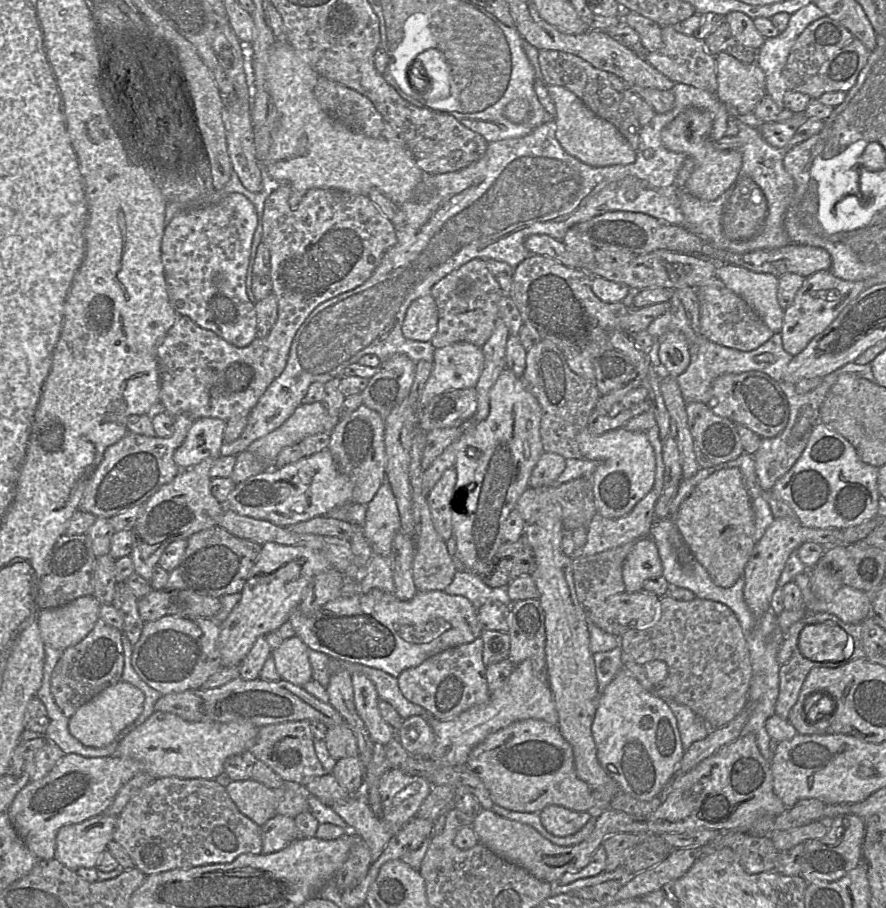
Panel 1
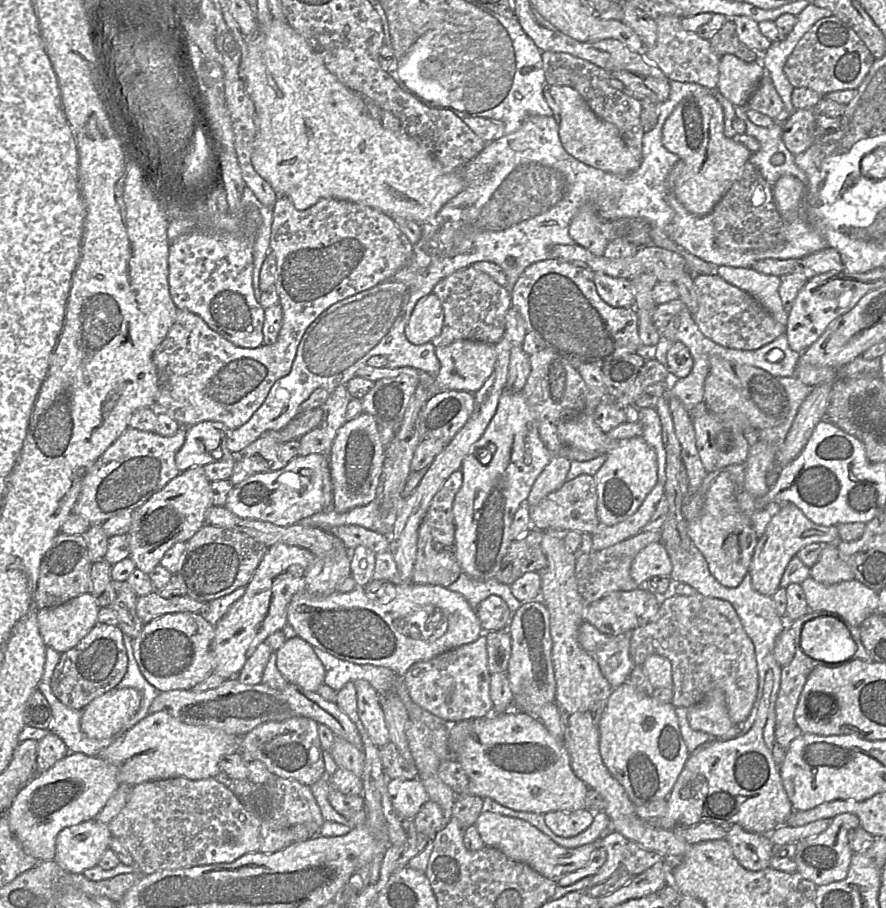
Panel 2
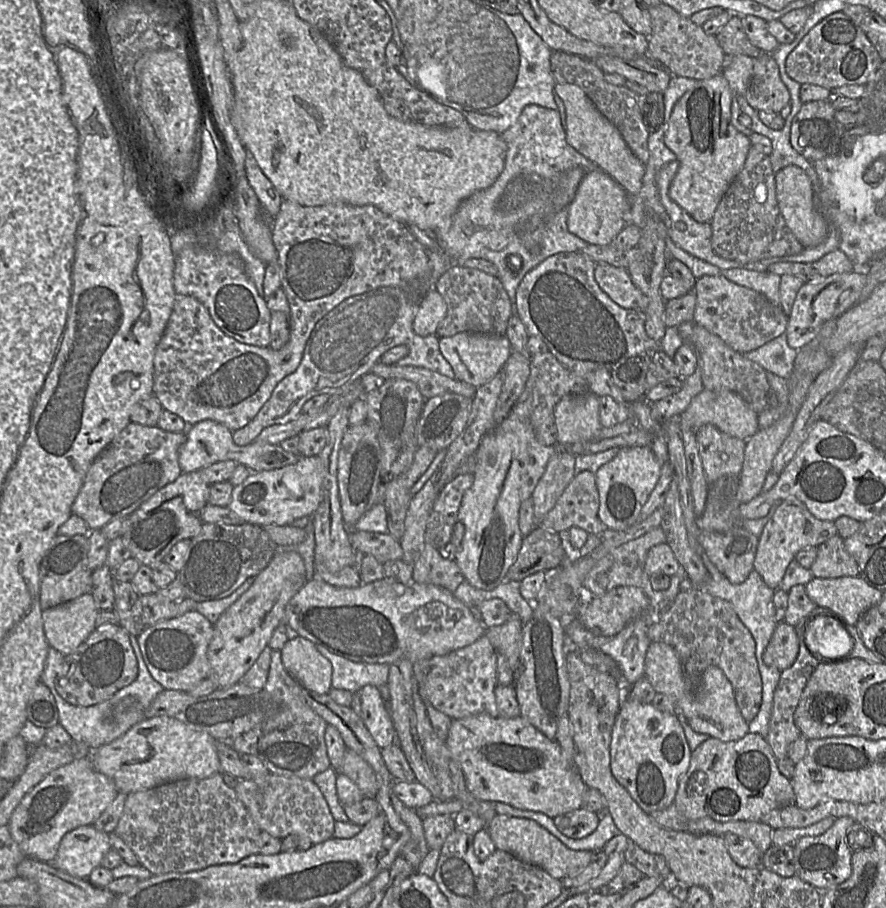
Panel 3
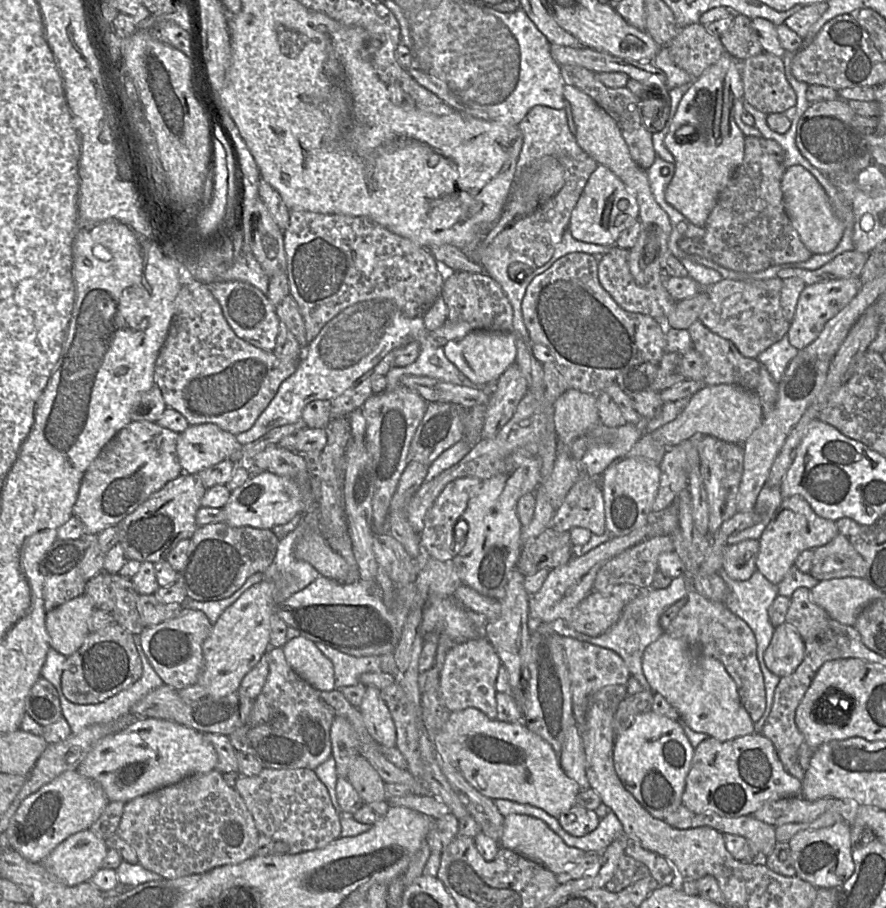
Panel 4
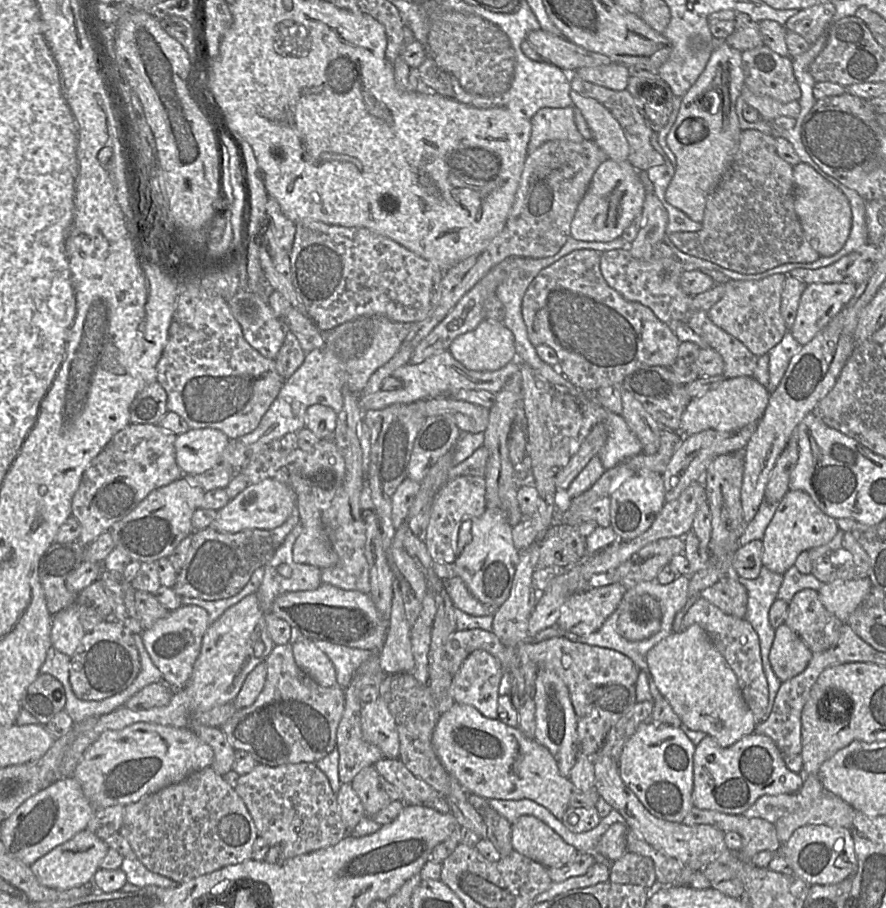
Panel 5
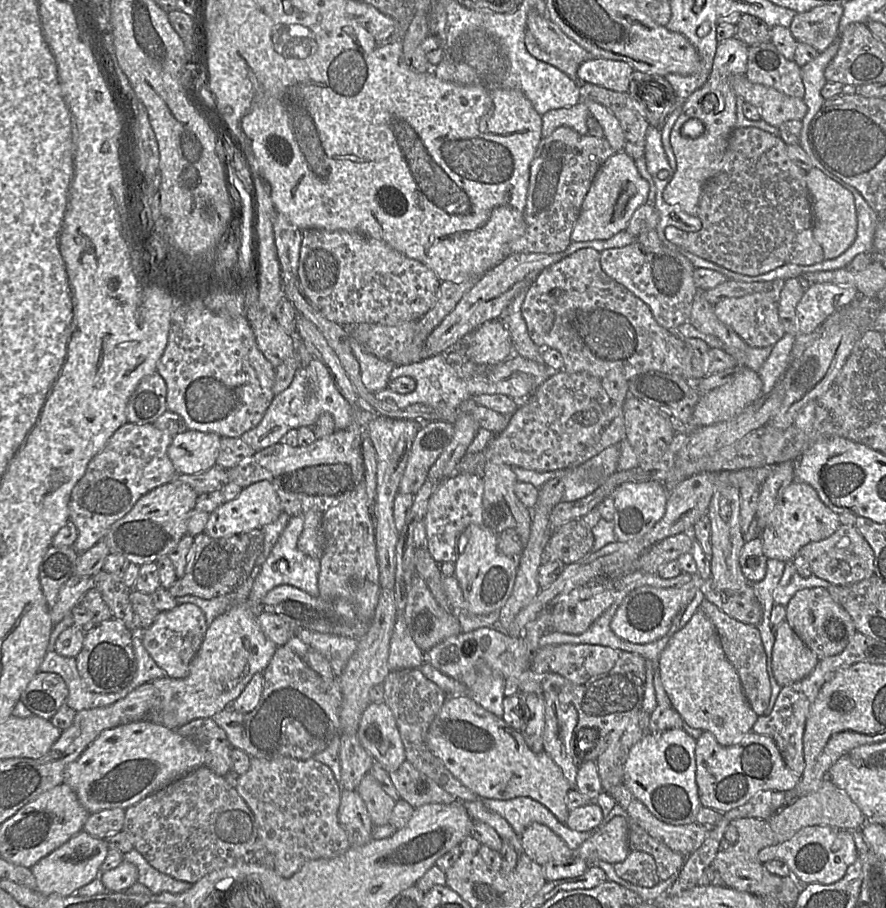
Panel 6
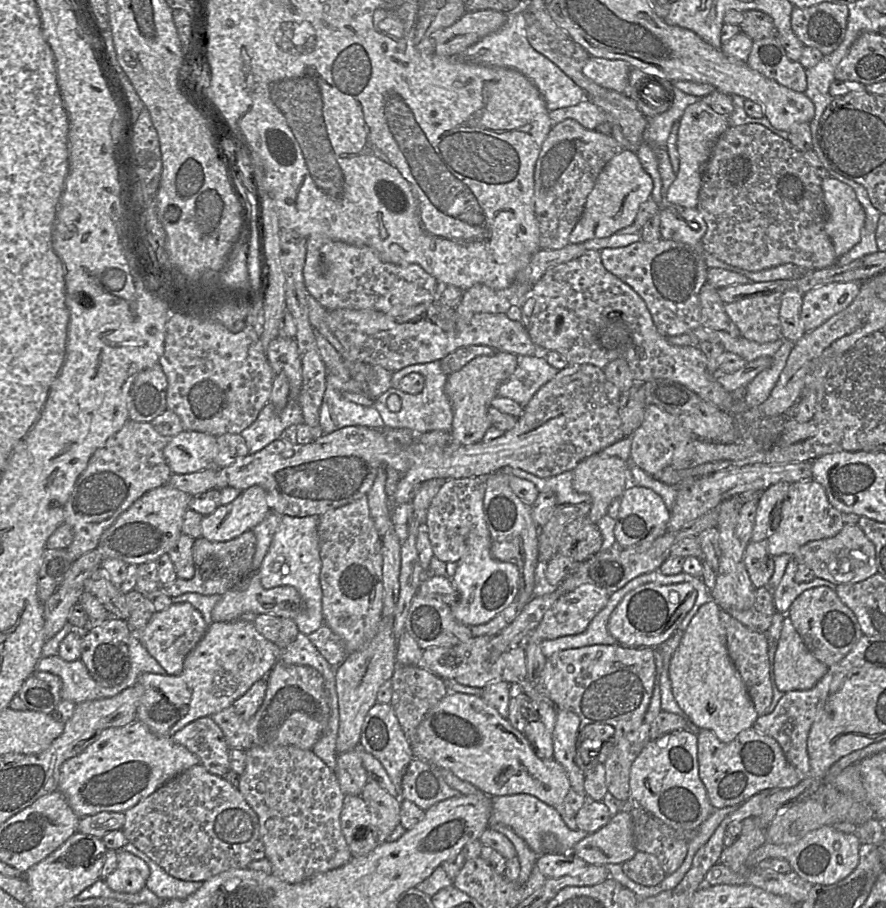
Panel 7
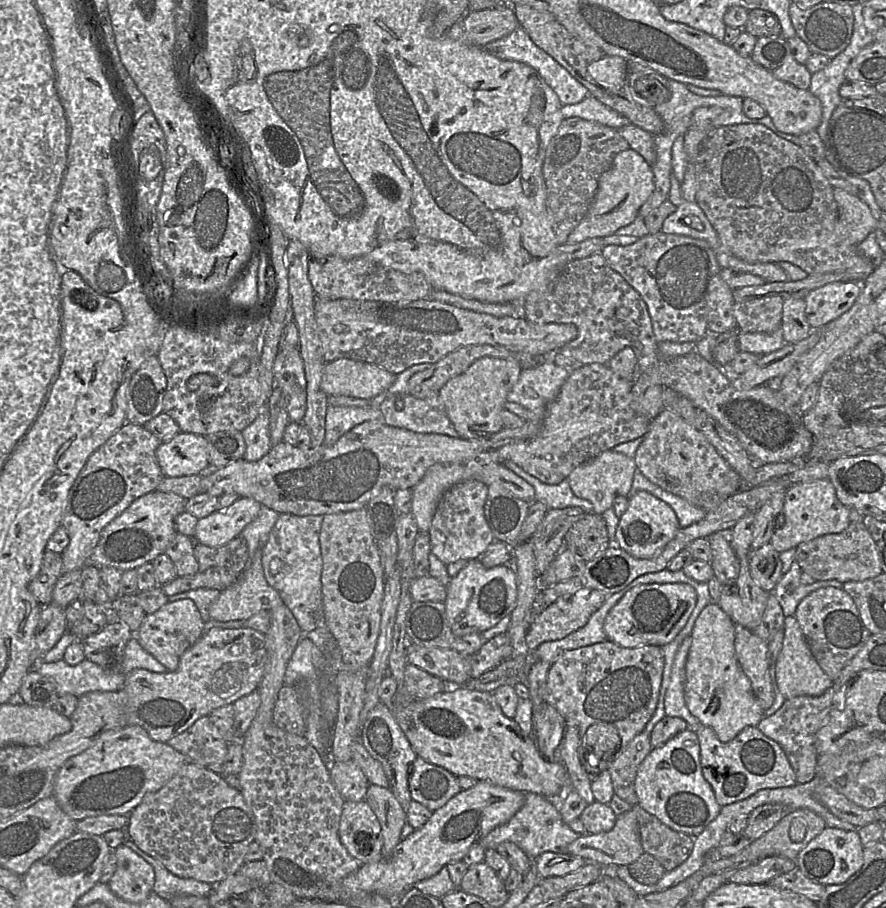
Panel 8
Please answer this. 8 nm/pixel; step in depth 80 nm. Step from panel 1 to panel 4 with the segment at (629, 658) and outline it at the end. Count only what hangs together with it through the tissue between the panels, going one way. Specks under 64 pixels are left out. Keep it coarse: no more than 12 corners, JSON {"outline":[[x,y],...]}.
{"outline":[[693,589],[664,633],[719,660],[752,721],[766,692],[753,631]]}

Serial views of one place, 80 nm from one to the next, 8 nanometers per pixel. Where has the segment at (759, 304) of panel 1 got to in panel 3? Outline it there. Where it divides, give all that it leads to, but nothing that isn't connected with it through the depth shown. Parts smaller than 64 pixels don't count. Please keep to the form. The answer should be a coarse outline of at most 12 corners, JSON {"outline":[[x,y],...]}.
{"outline":[[744,268],[721,270],[728,280],[780,305],[780,276]]}

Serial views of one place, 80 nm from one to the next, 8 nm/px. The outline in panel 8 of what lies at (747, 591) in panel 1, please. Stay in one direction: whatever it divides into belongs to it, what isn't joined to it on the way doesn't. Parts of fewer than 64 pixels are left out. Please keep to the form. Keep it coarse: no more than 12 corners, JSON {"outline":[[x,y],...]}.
{"outline":[[829,479],[786,491],[770,544],[780,553],[840,533],[850,508]]}

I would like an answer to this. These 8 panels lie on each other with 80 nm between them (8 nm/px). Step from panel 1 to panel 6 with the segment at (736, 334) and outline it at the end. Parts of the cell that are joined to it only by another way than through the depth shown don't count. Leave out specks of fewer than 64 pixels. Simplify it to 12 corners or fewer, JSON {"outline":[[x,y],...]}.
{"outline":[[784,279],[769,291],[726,298],[715,315],[750,347],[785,334],[779,317]]}

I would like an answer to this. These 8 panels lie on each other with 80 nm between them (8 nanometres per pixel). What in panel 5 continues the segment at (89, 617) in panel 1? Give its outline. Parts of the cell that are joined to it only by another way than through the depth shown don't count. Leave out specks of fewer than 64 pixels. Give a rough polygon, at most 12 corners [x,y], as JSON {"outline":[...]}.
{"outline":[[76,603],[52,616],[51,646],[72,657],[86,634]]}

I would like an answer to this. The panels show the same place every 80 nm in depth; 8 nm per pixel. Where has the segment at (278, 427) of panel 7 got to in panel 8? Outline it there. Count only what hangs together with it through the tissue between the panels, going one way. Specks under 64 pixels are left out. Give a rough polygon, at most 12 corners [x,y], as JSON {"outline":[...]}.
{"outline":[[266,405],[241,431],[244,460],[255,462],[271,449]]}

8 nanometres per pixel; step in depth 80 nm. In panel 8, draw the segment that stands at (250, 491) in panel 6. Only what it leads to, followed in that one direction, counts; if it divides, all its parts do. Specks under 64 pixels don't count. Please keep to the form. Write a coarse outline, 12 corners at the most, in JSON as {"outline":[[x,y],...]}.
{"outline":[[239,497],[199,519],[193,540],[226,545],[257,518],[261,504]]}

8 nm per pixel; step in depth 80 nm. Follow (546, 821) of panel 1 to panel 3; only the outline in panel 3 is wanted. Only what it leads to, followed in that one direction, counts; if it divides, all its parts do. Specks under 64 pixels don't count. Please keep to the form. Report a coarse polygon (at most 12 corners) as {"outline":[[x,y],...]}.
{"outline":[[579,808],[553,818],[568,838],[581,839],[598,825],[595,812]]}

